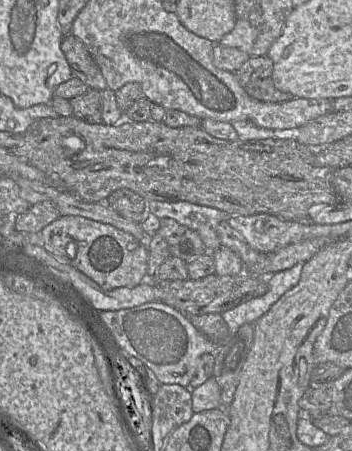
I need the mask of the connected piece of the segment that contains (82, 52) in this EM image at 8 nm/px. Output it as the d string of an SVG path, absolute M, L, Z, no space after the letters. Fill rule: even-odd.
M72 34L64 35L61 50L70 66L72 77L77 77L90 89L103 91L108 88L99 67L77 37Z

